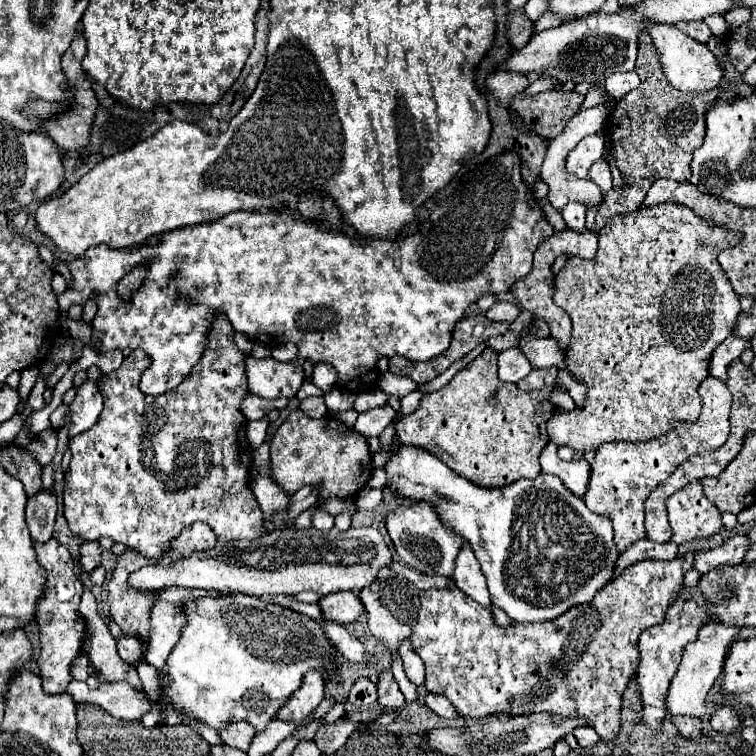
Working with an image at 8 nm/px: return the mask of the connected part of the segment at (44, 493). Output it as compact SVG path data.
M41 490L27 500L25 522L29 526L31 538L37 542L47 542L53 536L53 522L57 514L57 500L51 490Z

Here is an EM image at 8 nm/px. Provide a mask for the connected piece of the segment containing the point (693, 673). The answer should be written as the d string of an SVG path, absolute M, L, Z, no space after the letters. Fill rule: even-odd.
M713 620L699 630L699 636L695 642L685 646L683 660L677 668L677 674L675 674L675 678L669 686L669 694L667 694L667 708L669 708L671 716L707 714L707 704L705 704L707 692L711 690L715 680L721 676L727 650L737 634L739 634L739 628L729 628L729 626L723 626L721 622Z

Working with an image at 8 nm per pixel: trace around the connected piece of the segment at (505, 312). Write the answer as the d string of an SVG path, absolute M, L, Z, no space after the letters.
M495 302L487 312L485 316L493 322L513 322L517 316L519 316L519 308L517 304L511 304L511 302Z

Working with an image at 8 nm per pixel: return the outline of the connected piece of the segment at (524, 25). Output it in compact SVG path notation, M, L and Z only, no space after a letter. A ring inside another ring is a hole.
M515 10L507 16L507 38L513 48L521 48L533 36L533 24L523 16L523 10Z

